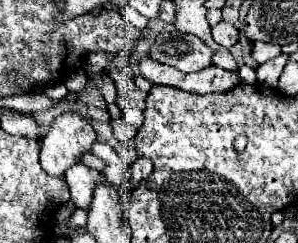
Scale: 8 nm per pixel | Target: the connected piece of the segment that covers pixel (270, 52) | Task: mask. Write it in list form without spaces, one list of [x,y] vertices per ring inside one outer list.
[[[261,41],[251,43],[251,57],[257,63],[265,63],[265,61],[277,57],[277,55],[281,55],[281,47],[275,45],[275,43],[261,43]]]

